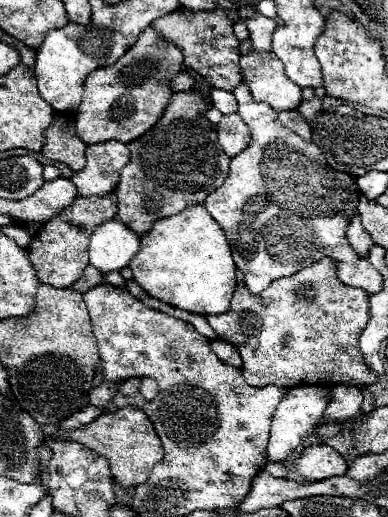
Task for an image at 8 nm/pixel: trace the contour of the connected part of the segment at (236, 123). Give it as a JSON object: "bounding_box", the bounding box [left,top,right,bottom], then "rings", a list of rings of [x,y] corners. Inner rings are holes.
{"bounding_box":[218,114,250,158],"rings":[[[238,114],[224,116],[218,124],[218,140],[222,150],[234,158],[238,152],[242,152],[250,142],[250,128],[244,124],[244,120]]]}

